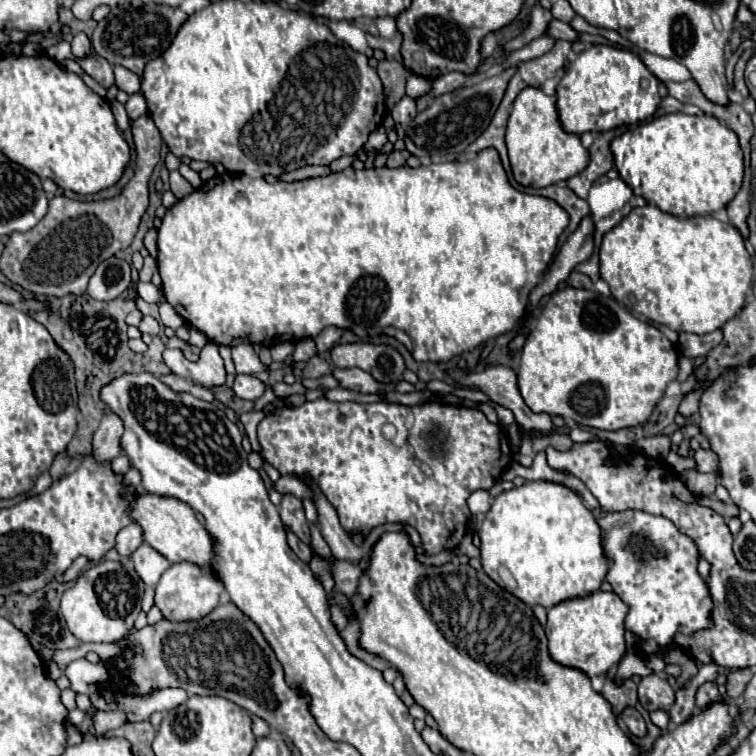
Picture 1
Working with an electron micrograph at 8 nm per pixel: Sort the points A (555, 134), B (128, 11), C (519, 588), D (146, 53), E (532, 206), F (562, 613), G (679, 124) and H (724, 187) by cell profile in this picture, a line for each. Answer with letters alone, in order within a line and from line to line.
A
B D
C
E
F
G H

